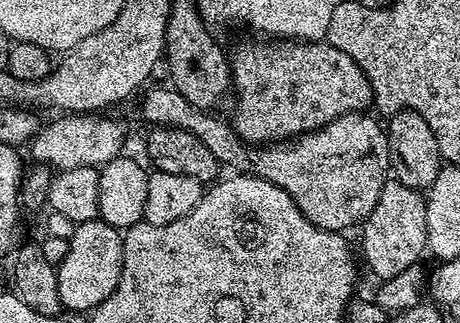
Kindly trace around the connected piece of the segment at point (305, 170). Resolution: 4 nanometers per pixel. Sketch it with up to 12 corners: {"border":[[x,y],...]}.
{"border":[[174,87],[149,126],[190,131],[221,166],[273,181],[310,223],[348,231],[390,180],[385,126],[347,113],[249,147]]}

